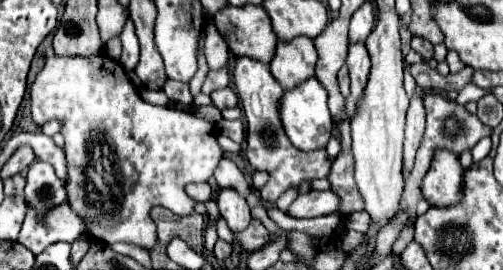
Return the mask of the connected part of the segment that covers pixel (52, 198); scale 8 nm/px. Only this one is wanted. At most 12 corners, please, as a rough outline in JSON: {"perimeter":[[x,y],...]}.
{"perimeter":[[51,164],[27,170],[25,202],[37,212],[63,204],[65,184]]}

